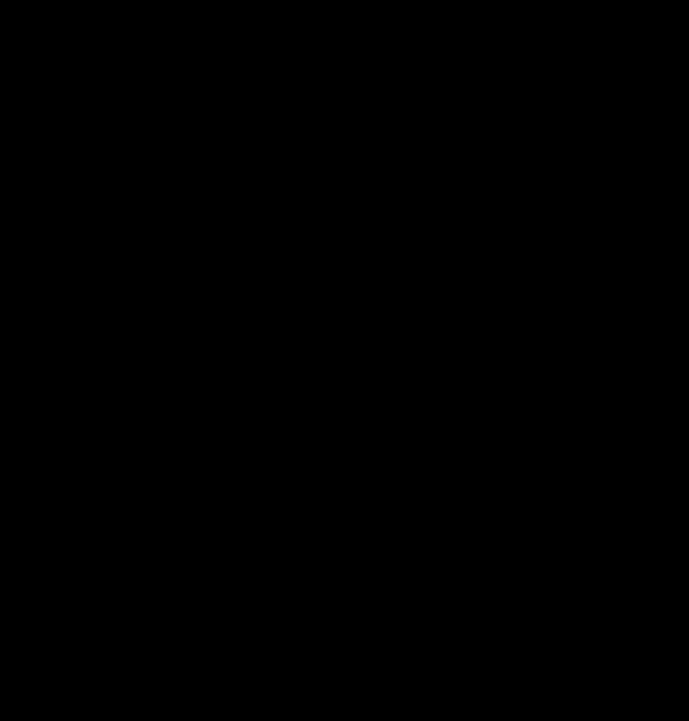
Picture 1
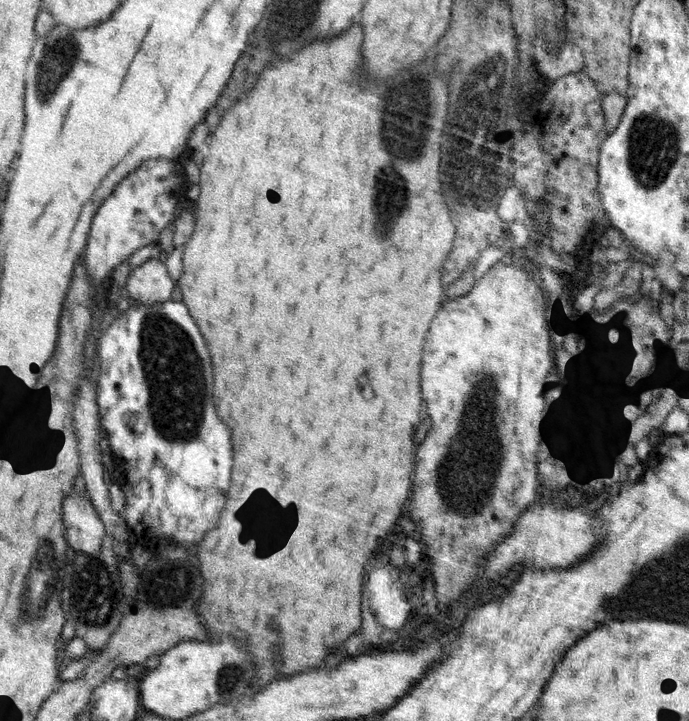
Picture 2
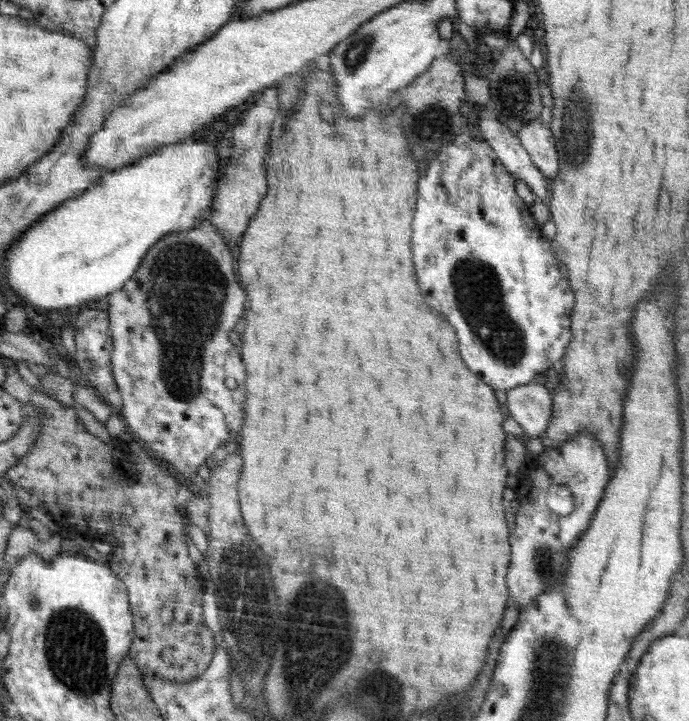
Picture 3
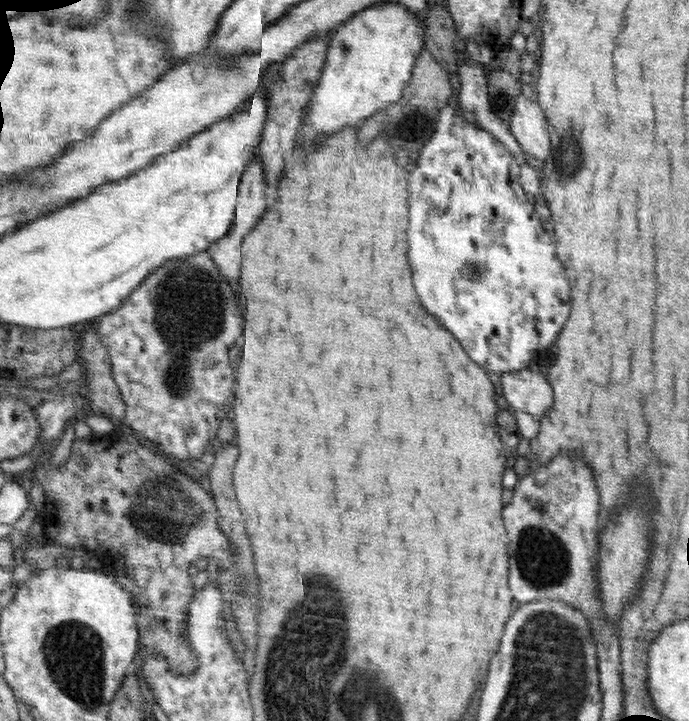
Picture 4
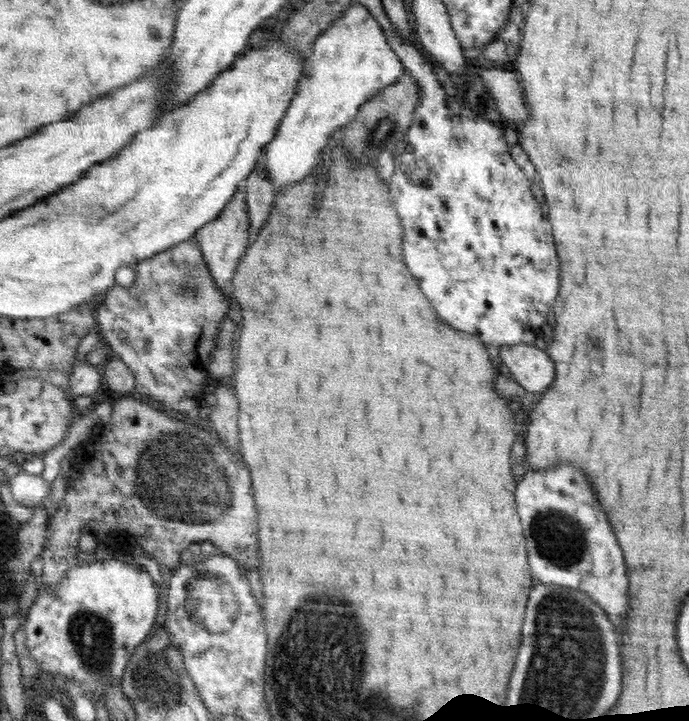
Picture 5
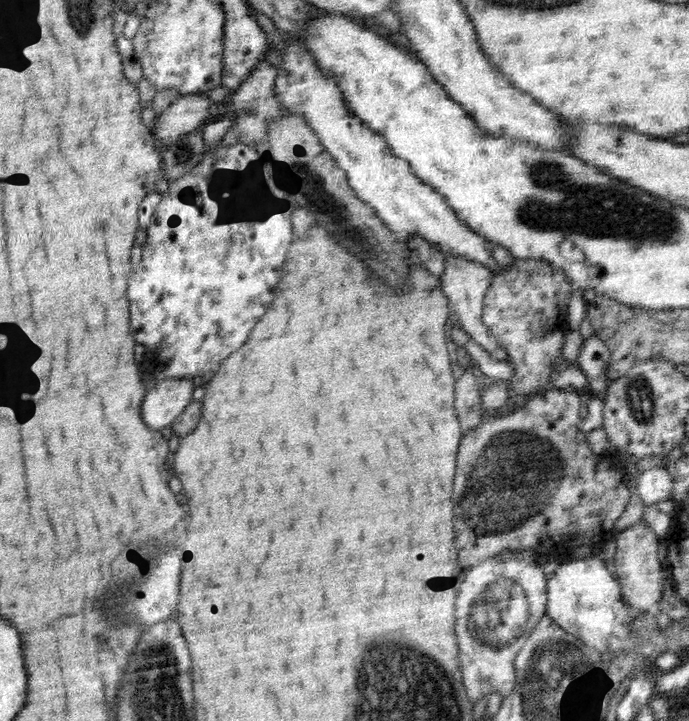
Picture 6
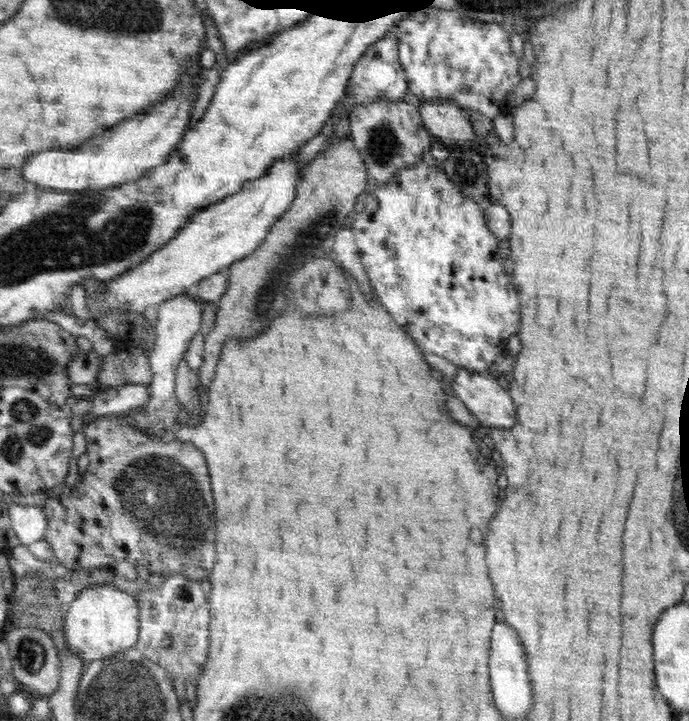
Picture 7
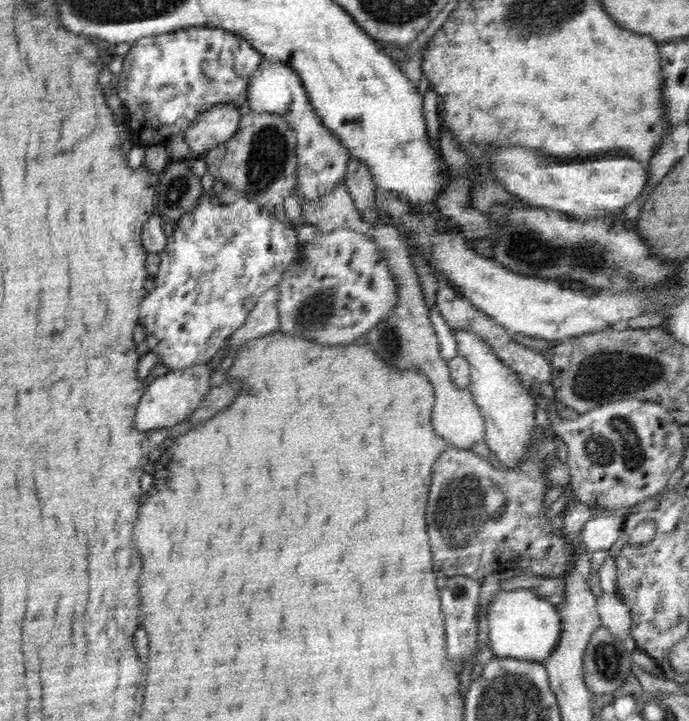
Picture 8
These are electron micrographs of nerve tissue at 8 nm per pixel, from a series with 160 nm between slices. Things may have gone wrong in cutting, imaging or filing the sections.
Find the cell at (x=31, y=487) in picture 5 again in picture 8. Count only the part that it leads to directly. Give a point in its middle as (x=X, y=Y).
(x=597, y=535)

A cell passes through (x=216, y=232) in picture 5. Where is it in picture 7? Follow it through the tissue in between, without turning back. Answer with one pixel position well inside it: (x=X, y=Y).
(x=180, y=319)

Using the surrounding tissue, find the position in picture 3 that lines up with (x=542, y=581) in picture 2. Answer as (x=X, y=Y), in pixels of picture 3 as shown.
(x=89, y=200)

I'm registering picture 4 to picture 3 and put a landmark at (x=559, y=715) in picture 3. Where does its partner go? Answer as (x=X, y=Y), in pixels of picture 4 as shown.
(x=558, y=705)

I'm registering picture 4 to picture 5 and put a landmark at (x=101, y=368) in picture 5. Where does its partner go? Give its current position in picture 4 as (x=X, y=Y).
(x=98, y=385)

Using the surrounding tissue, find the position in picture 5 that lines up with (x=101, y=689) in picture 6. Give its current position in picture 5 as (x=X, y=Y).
(x=614, y=644)

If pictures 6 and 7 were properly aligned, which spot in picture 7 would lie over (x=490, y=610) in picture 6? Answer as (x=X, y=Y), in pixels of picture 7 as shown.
(x=185, y=633)

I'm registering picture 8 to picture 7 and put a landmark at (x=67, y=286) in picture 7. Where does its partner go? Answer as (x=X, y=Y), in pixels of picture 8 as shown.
(x=577, y=297)

